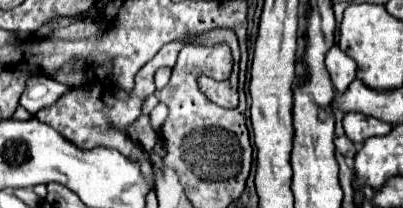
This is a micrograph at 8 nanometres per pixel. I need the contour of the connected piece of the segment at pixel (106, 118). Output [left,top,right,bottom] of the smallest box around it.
[37,40,184,162]

